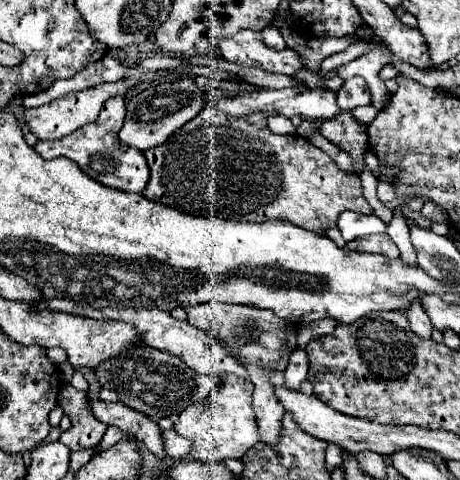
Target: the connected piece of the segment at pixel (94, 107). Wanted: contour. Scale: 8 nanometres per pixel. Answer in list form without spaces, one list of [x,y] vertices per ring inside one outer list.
[[[127,78],[127,80],[117,80],[117,82],[105,82],[105,84],[99,84],[99,86],[93,86],[93,88],[85,88],[81,92],[71,92],[71,94],[65,94],[63,98],[57,98],[57,100],[51,100],[49,104],[45,106],[39,106],[39,108],[31,108],[31,110],[25,110],[23,112],[23,118],[29,126],[29,130],[39,138],[39,140],[61,140],[65,138],[67,134],[75,132],[77,128],[93,122],[95,118],[99,118],[99,110],[101,110],[101,104],[115,96],[115,94],[125,94],[131,86],[135,86],[137,80],[135,78]]]

